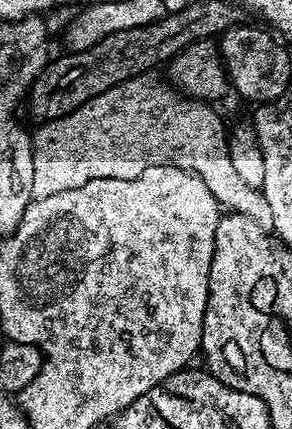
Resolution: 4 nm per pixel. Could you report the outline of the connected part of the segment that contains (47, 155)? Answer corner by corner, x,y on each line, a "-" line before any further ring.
152,77
128,79
122,84
100,93
90,102
83,103
70,114
41,124
38,133
33,136
35,172
33,174
33,198
48,197
64,189
76,189
88,181
97,179
139,179
144,169
149,167
184,167
195,171
212,189
219,206
233,214
252,217
261,228
273,232
275,218
272,205
269,204
261,188
248,186
240,177
230,157
228,127
213,111
209,102
191,98
169,82
161,83

